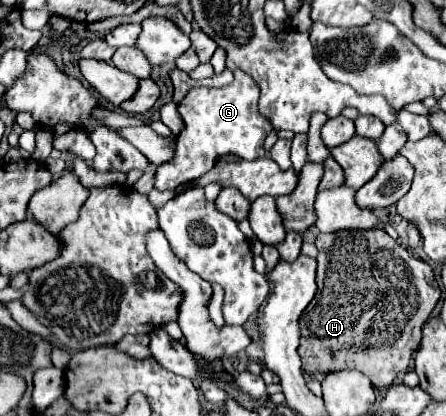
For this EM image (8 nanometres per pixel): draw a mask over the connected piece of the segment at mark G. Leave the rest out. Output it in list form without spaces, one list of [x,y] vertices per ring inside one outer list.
[[[234,71],[234,81],[226,87],[208,89],[194,87],[178,105],[184,119],[184,129],[176,137],[176,153],[170,161],[156,167],[154,187],[158,191],[176,189],[208,173],[218,157],[238,155],[242,159],[264,157],[264,139],[272,131],[266,119],[258,113],[258,85],[242,71]]]

